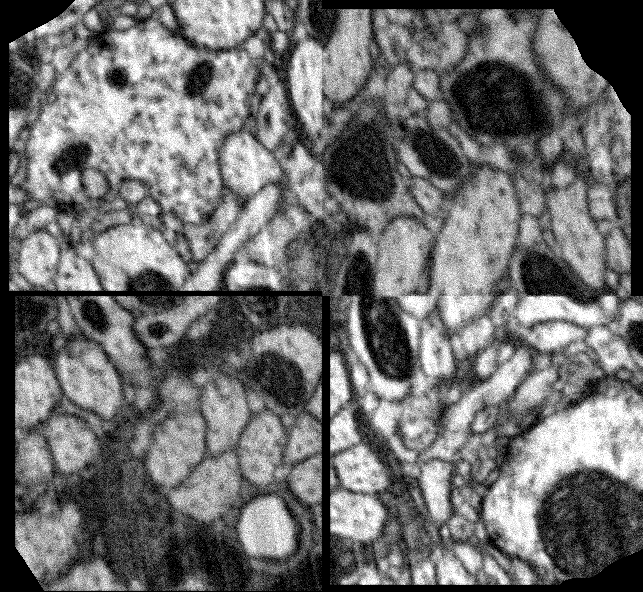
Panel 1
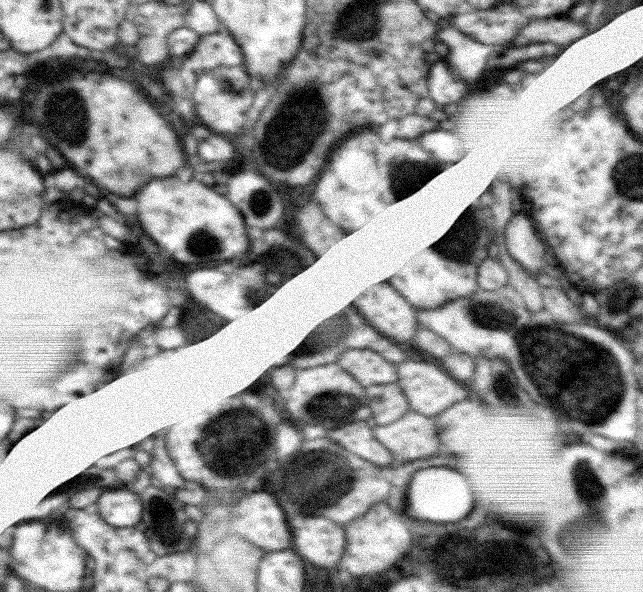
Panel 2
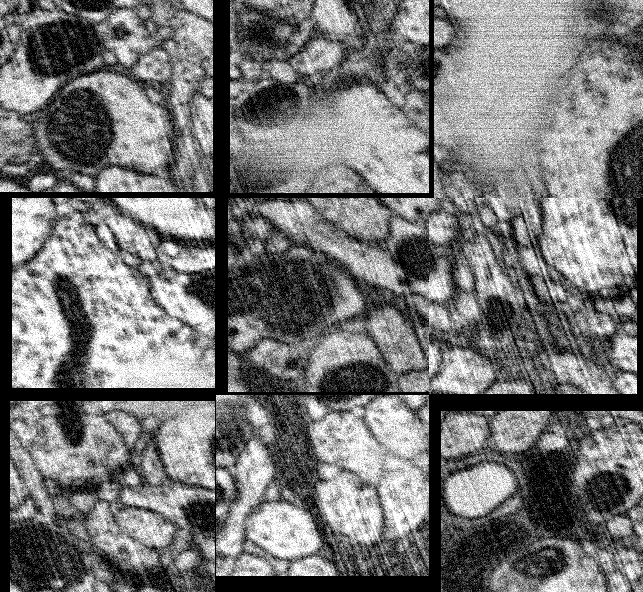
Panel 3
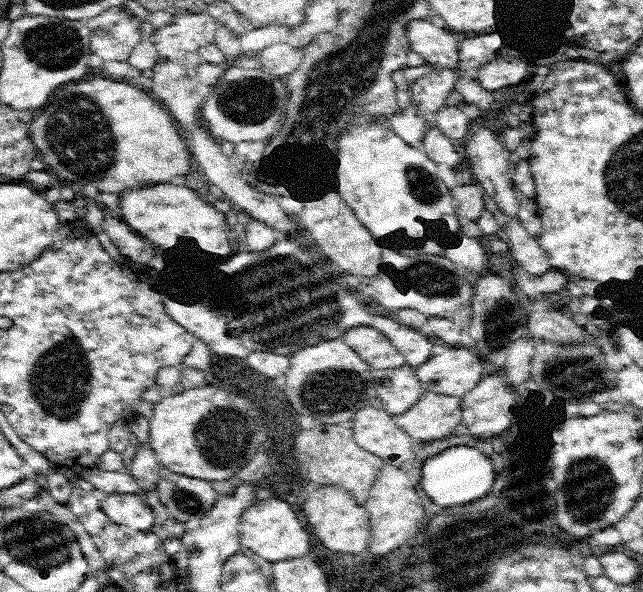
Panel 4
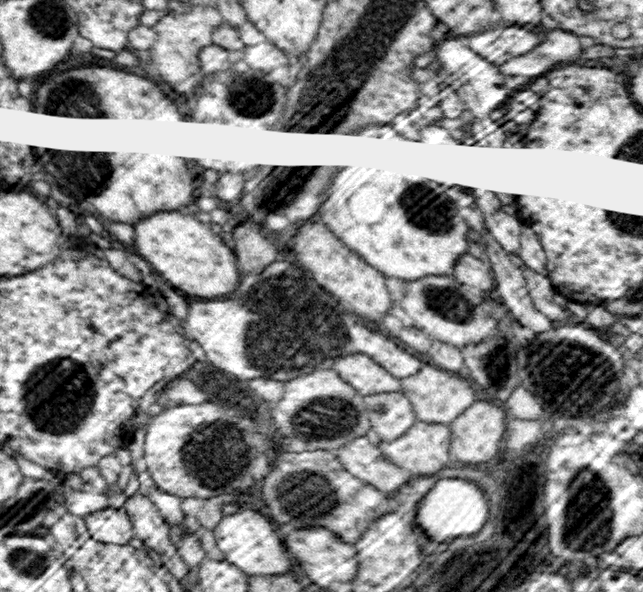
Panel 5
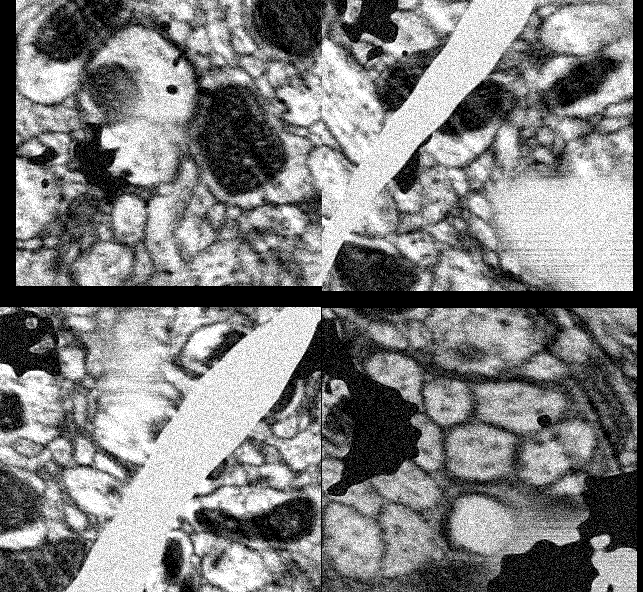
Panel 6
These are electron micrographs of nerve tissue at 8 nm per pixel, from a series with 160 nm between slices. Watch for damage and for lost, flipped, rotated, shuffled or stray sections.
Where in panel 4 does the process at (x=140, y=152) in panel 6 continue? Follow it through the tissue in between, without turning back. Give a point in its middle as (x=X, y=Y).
(x=173, y=217)

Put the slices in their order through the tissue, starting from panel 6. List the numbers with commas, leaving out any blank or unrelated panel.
6, 1, 3, 4, 5, 2

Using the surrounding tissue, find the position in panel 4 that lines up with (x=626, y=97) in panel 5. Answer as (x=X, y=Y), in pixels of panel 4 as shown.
(x=613, y=101)

